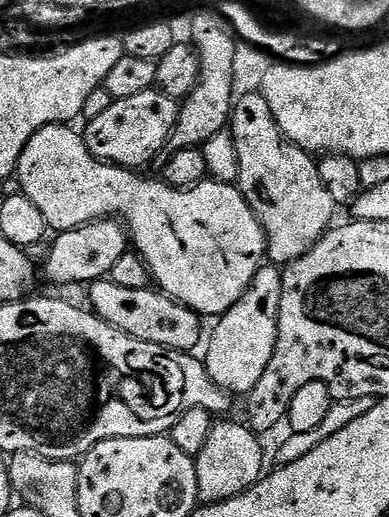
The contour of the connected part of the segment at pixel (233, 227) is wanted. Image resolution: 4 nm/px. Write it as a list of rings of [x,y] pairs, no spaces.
[[[60,124],[58,126],[46,126],[36,132],[36,134],[27,141],[25,148],[19,157],[19,165],[17,167],[17,179],[19,178],[18,189],[29,200],[33,200],[33,204],[37,204],[37,208],[41,211],[41,216],[45,216],[48,227],[52,231],[62,232],[65,230],[78,230],[80,226],[87,225],[88,222],[97,222],[100,220],[121,220],[125,227],[130,241],[133,243],[134,253],[143,257],[143,262],[147,266],[154,285],[158,287],[164,294],[168,294],[174,302],[187,306],[195,314],[206,316],[218,316],[224,314],[229,308],[233,308],[233,304],[237,304],[237,300],[241,300],[241,296],[245,296],[245,292],[249,288],[249,284],[257,276],[259,267],[264,265],[267,256],[267,233],[263,231],[263,226],[259,222],[259,217],[253,212],[253,208],[245,200],[245,196],[239,191],[238,185],[230,182],[218,182],[214,180],[204,180],[195,186],[180,188],[177,186],[168,186],[166,182],[155,178],[142,178],[142,173],[136,172],[134,169],[126,166],[113,166],[106,162],[102,162],[100,158],[95,158],[89,152],[89,148],[83,142],[83,135],[76,127],[71,124]]]

